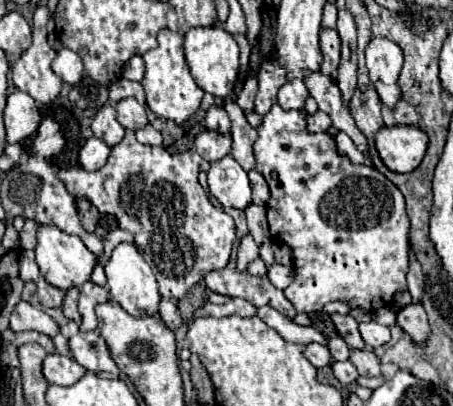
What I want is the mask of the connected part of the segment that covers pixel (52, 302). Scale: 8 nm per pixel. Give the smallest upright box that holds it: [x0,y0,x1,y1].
[37,276,65,308]

